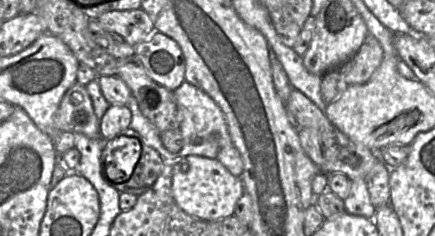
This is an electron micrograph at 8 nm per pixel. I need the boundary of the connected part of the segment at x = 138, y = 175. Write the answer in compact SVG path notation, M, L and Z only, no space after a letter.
M140 139L139 141L141 154L131 177L123 183L109 181L119 192L127 192L136 196L145 193L164 168L164 160L158 152L146 142L142 142Z

